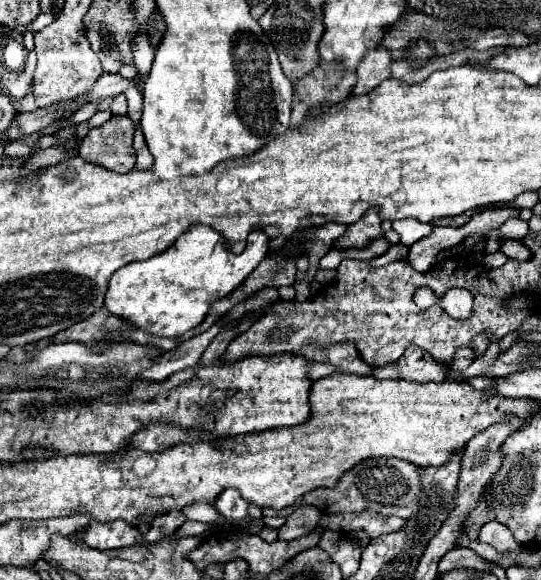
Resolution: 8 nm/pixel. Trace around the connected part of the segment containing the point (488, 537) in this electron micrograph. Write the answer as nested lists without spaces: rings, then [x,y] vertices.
[[[486,522],[486,524],[480,528],[478,540],[494,546],[498,552],[522,550],[522,546],[514,540],[512,532],[510,532],[504,524],[500,524],[500,522]]]

